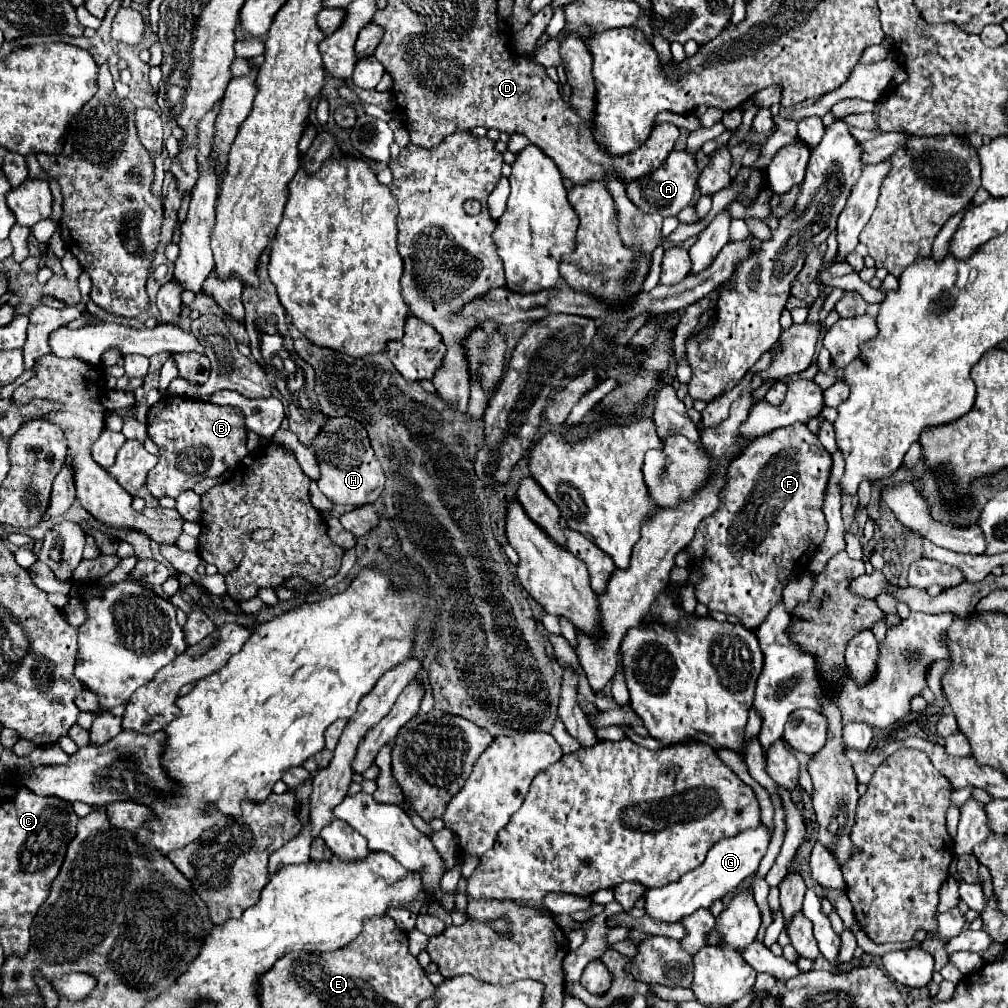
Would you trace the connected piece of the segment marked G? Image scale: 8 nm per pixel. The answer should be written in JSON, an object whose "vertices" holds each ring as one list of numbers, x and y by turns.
{"vertices":[[759,826,755,830,745,830,733,838,725,838,717,842,709,850,705,862,699,868,683,874,677,882,647,890,645,892,645,914,657,922,681,922,685,916,691,916,699,908,711,908,715,900,725,898,745,878,751,878,757,872,759,862,767,852,769,840,771,838,769,838,767,828]]}

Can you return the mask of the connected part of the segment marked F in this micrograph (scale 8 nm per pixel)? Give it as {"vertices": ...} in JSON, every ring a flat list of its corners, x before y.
{"vertices":[[805,424,777,428,769,432,769,436,761,436,761,440,753,440,745,452,729,464,719,510,701,520,693,542,687,546,695,566,703,572,703,582,695,586,695,598,705,604,709,612,719,610,733,614,745,628,755,630,769,610,783,600,781,592,785,584,807,570,813,552,827,534,827,520,821,506,833,462,817,440]]}

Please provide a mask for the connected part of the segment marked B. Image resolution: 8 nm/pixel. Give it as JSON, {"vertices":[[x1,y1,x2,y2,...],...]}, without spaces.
{"vertices":[[165,394,155,406,149,408,147,426,149,438,161,452,157,466,149,472,145,482,155,498,177,498,181,492,191,490,199,480,217,478,247,456,245,422,241,410,233,406,215,406,189,396]]}

